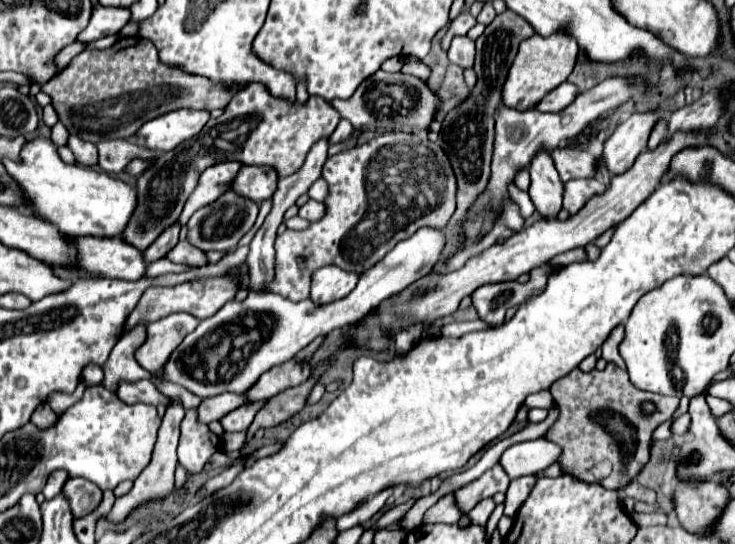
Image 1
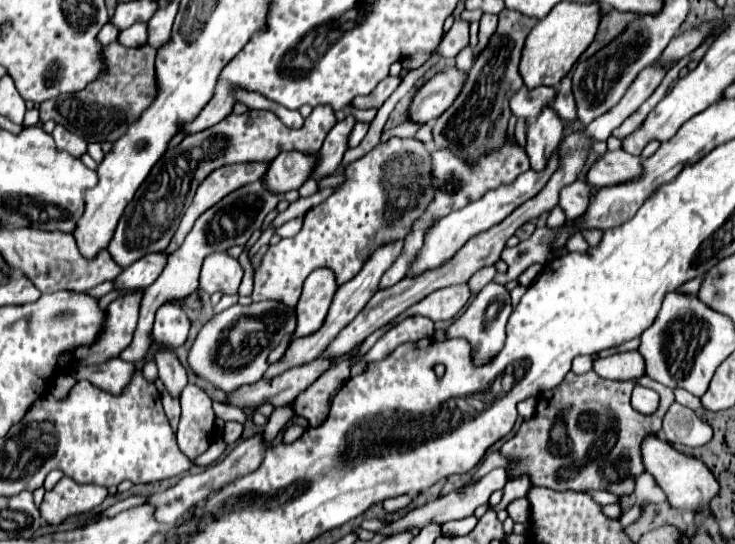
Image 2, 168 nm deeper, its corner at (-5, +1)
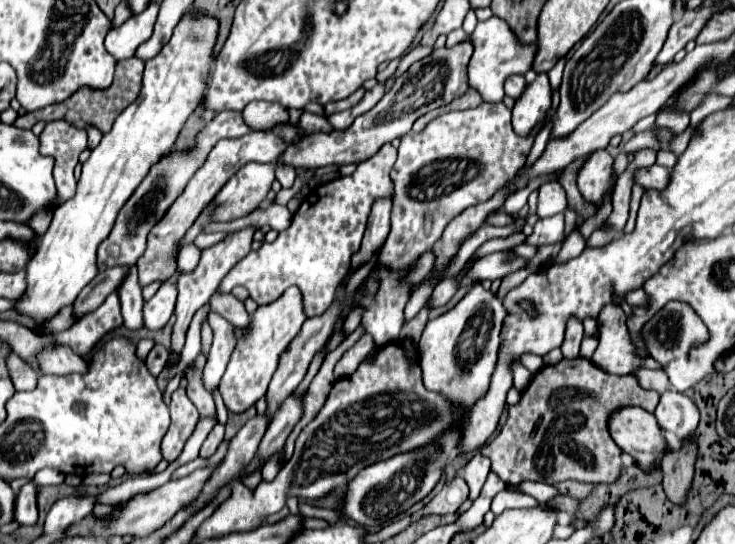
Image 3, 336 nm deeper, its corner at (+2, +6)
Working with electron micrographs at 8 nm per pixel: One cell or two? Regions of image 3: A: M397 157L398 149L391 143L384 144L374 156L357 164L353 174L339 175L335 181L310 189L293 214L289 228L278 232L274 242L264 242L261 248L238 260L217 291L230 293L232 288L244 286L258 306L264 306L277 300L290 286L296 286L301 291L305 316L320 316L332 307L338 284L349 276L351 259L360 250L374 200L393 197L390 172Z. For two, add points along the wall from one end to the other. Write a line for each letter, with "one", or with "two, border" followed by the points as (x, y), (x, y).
A: one

